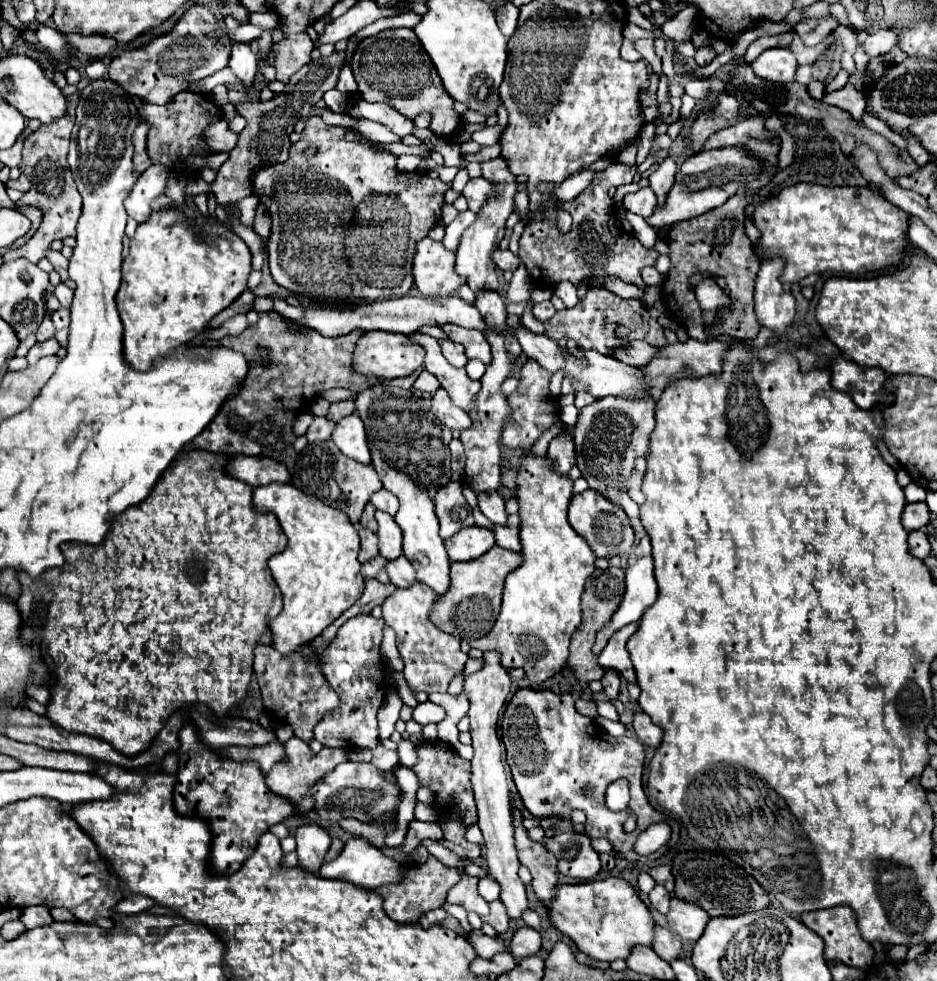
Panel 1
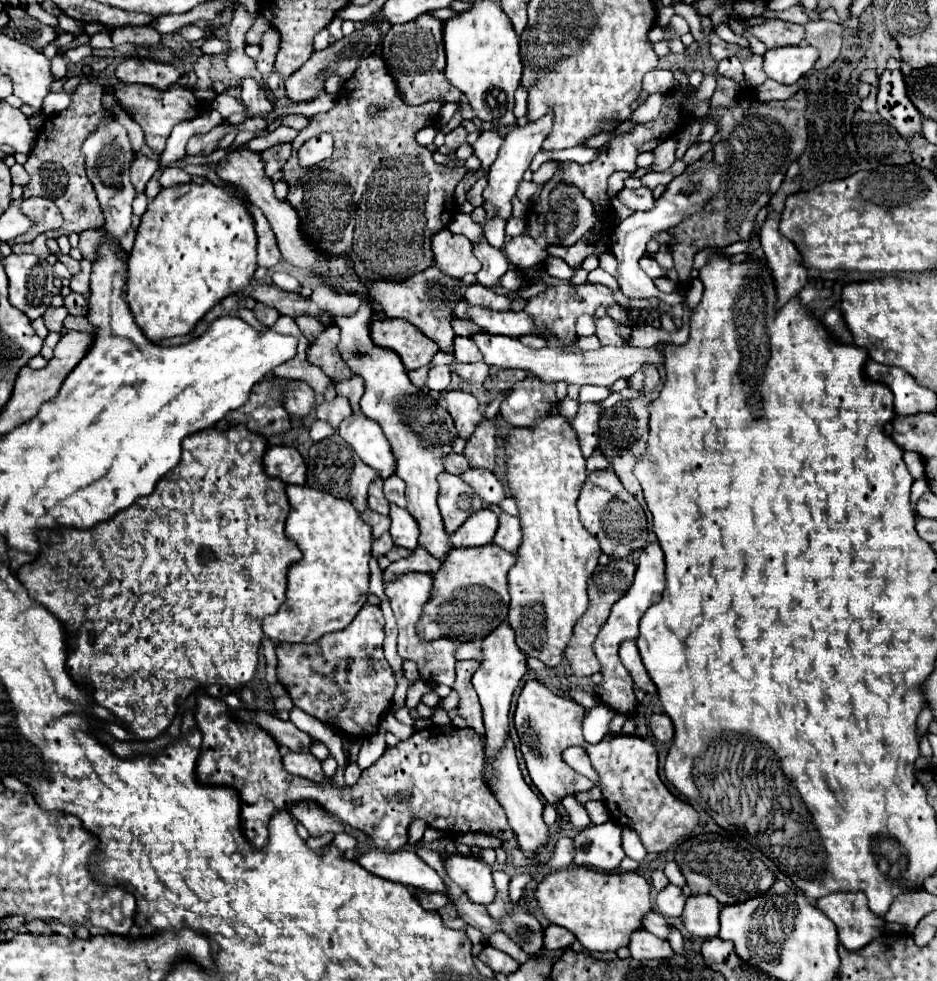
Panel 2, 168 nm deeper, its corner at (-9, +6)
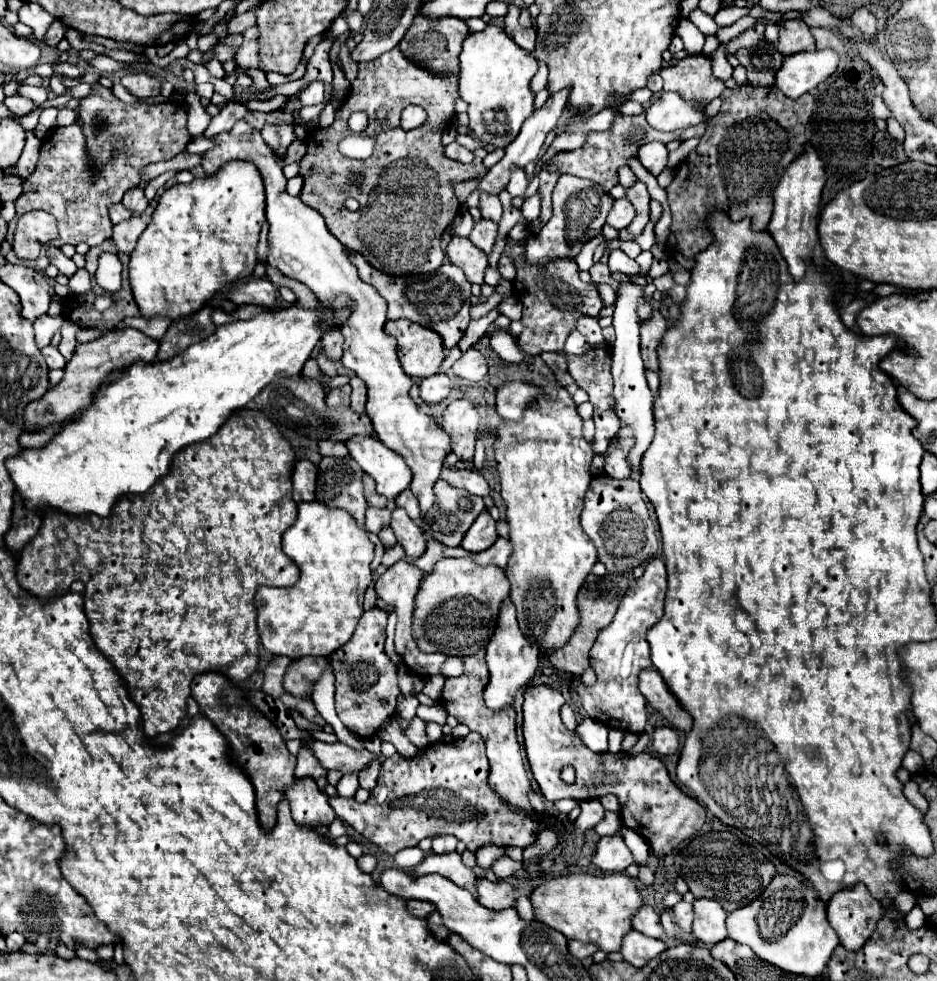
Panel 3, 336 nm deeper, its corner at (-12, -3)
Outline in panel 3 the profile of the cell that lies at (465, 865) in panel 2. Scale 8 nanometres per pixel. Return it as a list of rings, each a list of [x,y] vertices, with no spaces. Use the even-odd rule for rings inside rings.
[[[447,853],[447,855],[425,855],[425,859],[413,869],[413,877],[421,877],[421,875],[429,875],[429,873],[439,873],[443,877],[447,877],[449,881],[453,881],[455,885],[471,891],[477,897],[477,889],[475,889],[475,881],[477,875],[473,869],[465,867],[461,863],[461,855],[459,853]]]

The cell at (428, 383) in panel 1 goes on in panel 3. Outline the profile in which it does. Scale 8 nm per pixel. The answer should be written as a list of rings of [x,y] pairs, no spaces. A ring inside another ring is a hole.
[[[437,373],[437,375],[431,375],[427,379],[423,379],[419,383],[419,397],[427,403],[427,405],[433,405],[433,403],[441,403],[443,399],[447,399],[451,391],[451,381],[447,375],[443,373]]]

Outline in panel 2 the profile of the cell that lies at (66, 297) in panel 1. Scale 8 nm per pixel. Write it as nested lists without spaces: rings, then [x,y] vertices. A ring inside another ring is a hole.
[[[80,260],[80,264],[82,264],[82,272],[70,280],[70,290],[86,296],[86,292],[90,290],[90,262]]]

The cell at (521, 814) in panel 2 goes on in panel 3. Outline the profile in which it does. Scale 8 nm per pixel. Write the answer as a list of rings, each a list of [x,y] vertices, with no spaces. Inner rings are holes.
[[[479,649],[475,655],[465,657],[463,659],[465,671],[459,677],[451,677],[445,681],[441,699],[443,705],[447,709],[449,715],[453,715],[459,723],[467,725],[471,731],[479,733],[487,745],[487,757],[489,757],[489,765],[491,765],[491,773],[489,773],[489,785],[499,793],[499,797],[503,797],[505,801],[509,801],[515,807],[523,807],[523,809],[531,809],[527,793],[531,791],[531,783],[527,779],[527,771],[523,765],[523,757],[519,751],[519,743],[517,743],[517,735],[515,735],[515,709],[511,705],[507,705],[501,711],[491,711],[485,705],[483,699],[483,689],[489,683],[489,671],[487,671],[487,663],[485,663],[485,649]]]

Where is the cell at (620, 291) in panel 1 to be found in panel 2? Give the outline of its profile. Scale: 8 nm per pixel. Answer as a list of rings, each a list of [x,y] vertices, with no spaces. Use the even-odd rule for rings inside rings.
[[[606,250],[606,252],[600,256],[600,266],[602,266],[602,268],[608,272],[608,274],[616,276],[618,264],[616,258],[614,258],[614,254],[612,254],[610,250]]]

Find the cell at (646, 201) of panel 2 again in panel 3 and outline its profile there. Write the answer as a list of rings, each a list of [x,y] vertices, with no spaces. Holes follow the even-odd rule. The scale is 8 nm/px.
[[[617,199],[607,215],[607,225],[613,229],[623,229],[627,227],[635,217],[635,207],[627,199]]]

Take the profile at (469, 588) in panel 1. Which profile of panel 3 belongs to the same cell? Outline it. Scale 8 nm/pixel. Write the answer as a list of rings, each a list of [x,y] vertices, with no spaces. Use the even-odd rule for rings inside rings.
[[[441,559],[433,571],[421,579],[415,613],[413,637],[421,651],[443,653],[447,657],[467,657],[485,647],[495,631],[503,599],[509,597],[505,571],[493,565],[477,565],[471,559]]]

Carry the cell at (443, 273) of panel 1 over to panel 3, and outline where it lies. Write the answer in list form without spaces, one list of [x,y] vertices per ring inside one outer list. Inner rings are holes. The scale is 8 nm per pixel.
[[[453,237],[447,247],[447,255],[453,265],[465,271],[469,283],[483,285],[485,269],[487,269],[487,255],[477,249],[467,237]]]

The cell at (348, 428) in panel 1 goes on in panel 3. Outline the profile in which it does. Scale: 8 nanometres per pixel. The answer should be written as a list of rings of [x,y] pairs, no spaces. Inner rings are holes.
[[[355,435],[347,441],[347,449],[351,457],[361,465],[361,469],[375,479],[377,493],[389,501],[393,501],[401,491],[409,487],[409,467],[405,461],[401,461],[401,457],[397,457],[397,453],[377,441],[377,437]]]

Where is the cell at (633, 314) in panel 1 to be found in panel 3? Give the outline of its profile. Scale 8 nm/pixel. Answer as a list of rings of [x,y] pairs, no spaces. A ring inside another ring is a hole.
[[[517,243],[511,247],[511,257],[517,267],[515,289],[523,303],[523,331],[517,337],[519,347],[527,355],[539,355],[543,351],[563,351],[565,339],[575,329],[577,317],[589,313],[599,317],[601,297],[597,289],[579,279],[579,267],[571,259],[551,259],[545,265],[531,265],[525,261],[525,245]]]

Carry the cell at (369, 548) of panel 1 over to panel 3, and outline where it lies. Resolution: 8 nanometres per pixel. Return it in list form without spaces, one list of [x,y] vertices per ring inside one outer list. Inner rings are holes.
[[[369,507],[367,509],[367,531],[371,533],[379,533],[385,525],[389,525],[389,517],[391,517],[391,511],[387,507],[383,509],[377,509],[377,507]]]

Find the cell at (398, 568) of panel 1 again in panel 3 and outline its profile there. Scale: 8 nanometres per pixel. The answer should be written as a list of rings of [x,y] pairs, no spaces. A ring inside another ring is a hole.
[[[395,543],[393,547],[385,549],[385,555],[383,555],[383,561],[381,561],[381,563],[387,567],[387,565],[393,565],[393,563],[397,563],[401,557],[405,557],[405,553],[403,553],[401,545],[399,545],[399,543]]]

